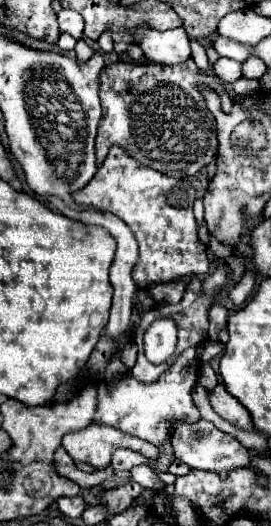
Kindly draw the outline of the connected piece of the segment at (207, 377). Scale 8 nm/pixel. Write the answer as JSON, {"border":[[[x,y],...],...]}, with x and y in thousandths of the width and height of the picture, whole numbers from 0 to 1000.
{"border":[[[742,692],[742,703],[734,703],[734,730],[742,730],[764,745],[786,745],[786,738],[808,730],[801,711],[786,707],[786,700],[779,700],[771,692]]]}

